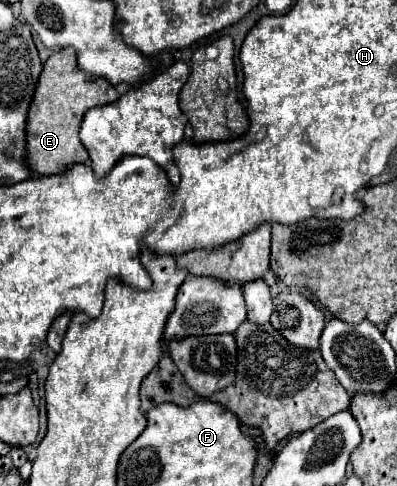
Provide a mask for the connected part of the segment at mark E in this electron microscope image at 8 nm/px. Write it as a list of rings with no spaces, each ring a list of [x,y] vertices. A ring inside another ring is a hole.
[[[72,46],[54,52],[42,70],[34,100],[30,104],[28,120],[28,146],[26,162],[36,174],[66,172],[72,164],[88,164],[90,156],[78,138],[84,114],[94,106],[112,104],[120,98],[116,88],[100,76],[84,74],[76,62],[76,50]]]

